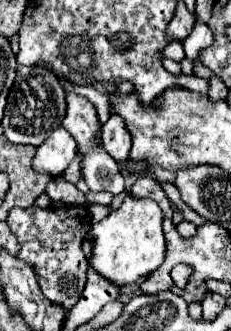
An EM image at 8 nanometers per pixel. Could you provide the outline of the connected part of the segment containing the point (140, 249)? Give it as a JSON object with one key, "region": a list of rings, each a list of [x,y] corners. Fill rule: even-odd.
{"region":[[[126,197],[118,211],[112,211],[100,223],[94,223],[90,229],[92,237],[92,255],[88,265],[108,279],[110,283],[122,287],[146,277],[164,261],[164,233],[162,233],[162,211],[156,201]]]}

